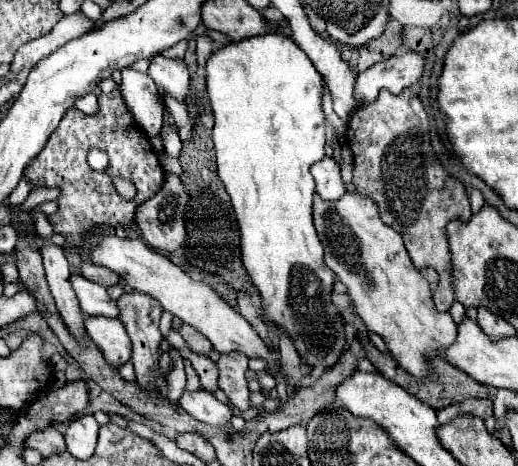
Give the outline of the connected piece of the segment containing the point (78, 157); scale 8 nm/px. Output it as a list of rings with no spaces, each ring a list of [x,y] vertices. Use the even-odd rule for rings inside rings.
[[[119,87],[109,95],[99,95],[97,115],[83,115],[77,109],[69,109],[59,127],[51,133],[45,149],[25,167],[25,179],[31,183],[31,189],[37,187],[57,187],[61,193],[57,197],[57,211],[47,215],[55,233],[61,233],[69,245],[81,247],[87,233],[93,233],[97,225],[109,227],[131,227],[135,223],[135,209],[153,197],[165,179],[165,171],[159,165],[159,157],[153,151],[147,135],[137,129],[133,115],[129,113]],[[89,147],[103,149],[111,163],[109,169],[97,173],[87,165]],[[111,177],[123,177],[135,183],[137,197],[125,201],[117,195]]]

